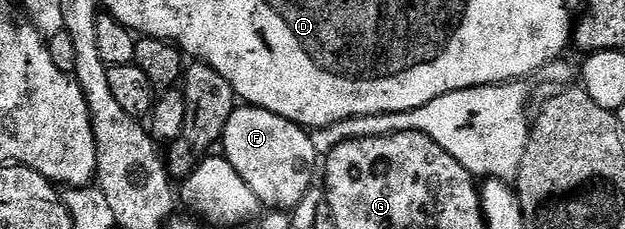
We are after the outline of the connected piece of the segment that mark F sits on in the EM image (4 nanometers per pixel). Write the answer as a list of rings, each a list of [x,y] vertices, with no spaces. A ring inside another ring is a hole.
[[[238,106],[225,127],[224,148],[223,156],[229,160],[240,178],[243,178],[243,182],[254,191],[255,197],[261,200],[266,209],[292,210],[309,193],[310,188],[314,187],[313,175],[316,172],[318,175],[319,172],[319,153],[313,145],[312,135],[293,120],[283,118],[279,114],[271,114],[271,110]]]

